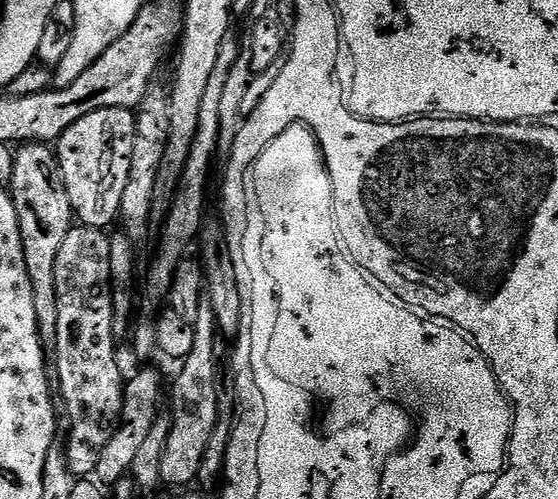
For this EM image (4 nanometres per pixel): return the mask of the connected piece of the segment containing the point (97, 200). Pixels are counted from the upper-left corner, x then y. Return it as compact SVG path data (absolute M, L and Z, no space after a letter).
M103 108L99 112L91 112L83 116L83 120L75 120L67 132L55 143L57 168L61 182L69 197L76 221L83 226L109 228L118 221L123 200L123 188L127 188L127 172L131 172L131 148L133 137L137 135L137 123L134 111L123 108Z

